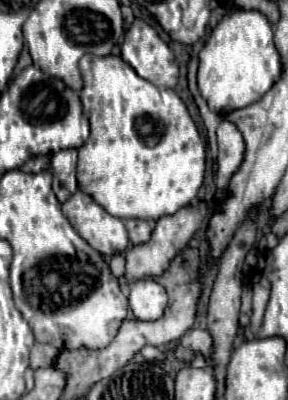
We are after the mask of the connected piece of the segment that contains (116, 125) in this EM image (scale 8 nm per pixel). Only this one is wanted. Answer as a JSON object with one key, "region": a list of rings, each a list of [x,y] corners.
{"region":[[[84,55],[79,61],[83,79],[83,114],[90,124],[87,142],[77,150],[77,182],[115,218],[159,220],[191,204],[205,174],[205,144],[187,112],[187,122],[165,124],[159,116],[161,94],[139,78],[119,55]]]}

